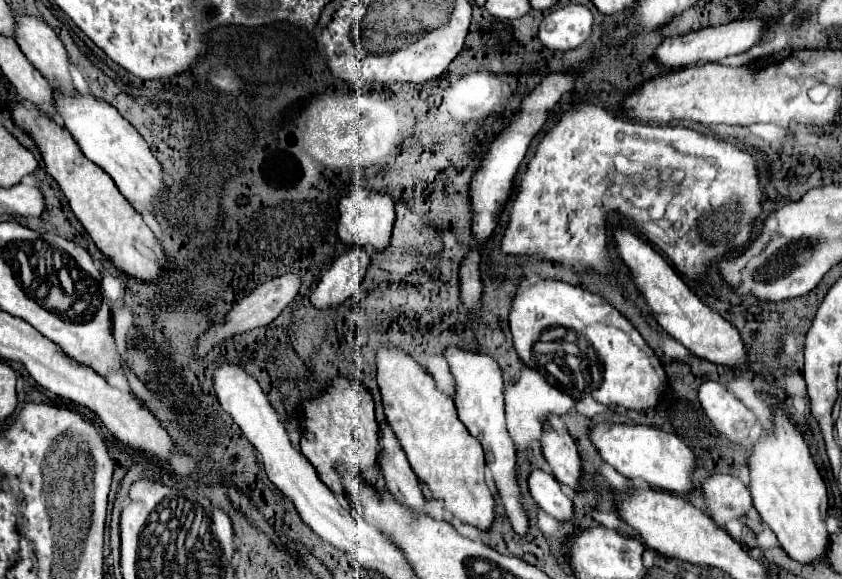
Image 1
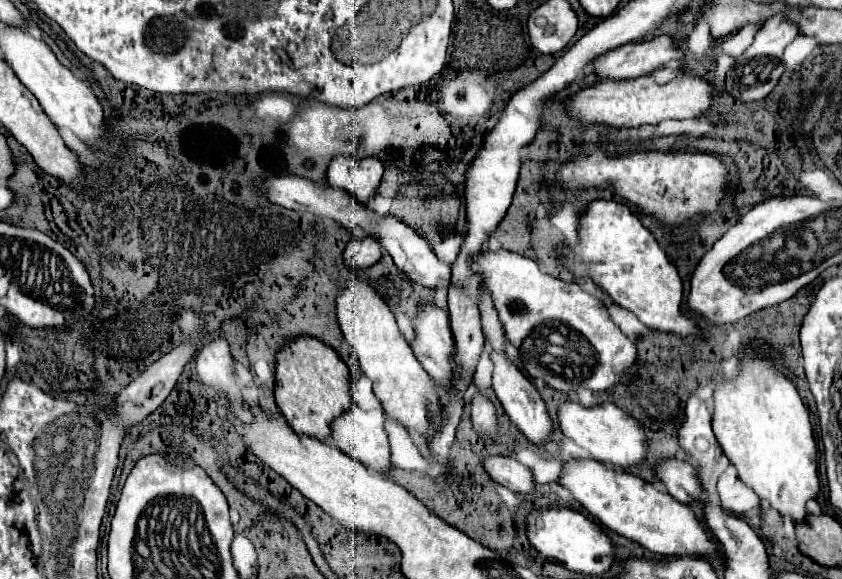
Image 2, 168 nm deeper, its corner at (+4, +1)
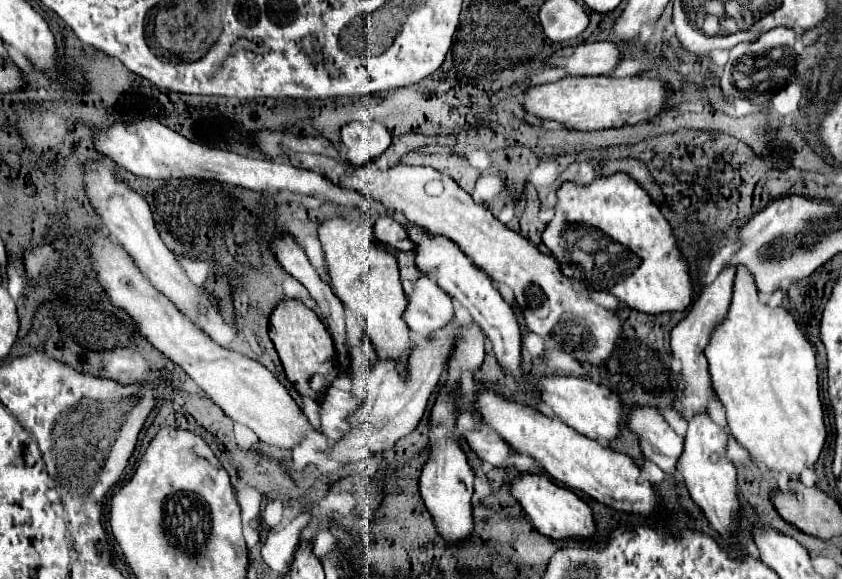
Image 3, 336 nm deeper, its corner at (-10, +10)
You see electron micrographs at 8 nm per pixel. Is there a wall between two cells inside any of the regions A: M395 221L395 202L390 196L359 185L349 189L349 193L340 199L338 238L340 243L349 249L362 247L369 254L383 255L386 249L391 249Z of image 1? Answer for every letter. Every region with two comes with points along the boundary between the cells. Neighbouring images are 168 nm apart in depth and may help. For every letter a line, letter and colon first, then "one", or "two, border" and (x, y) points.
A: one

